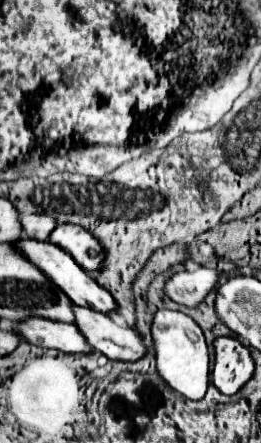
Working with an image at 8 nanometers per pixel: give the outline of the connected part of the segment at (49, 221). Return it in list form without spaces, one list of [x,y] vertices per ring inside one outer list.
[[[22,214],[20,222],[22,222],[26,234],[30,238],[40,240],[40,242],[46,242],[48,236],[50,236],[50,232],[58,226],[58,222],[54,218],[50,218],[48,214],[30,214],[30,216]]]

